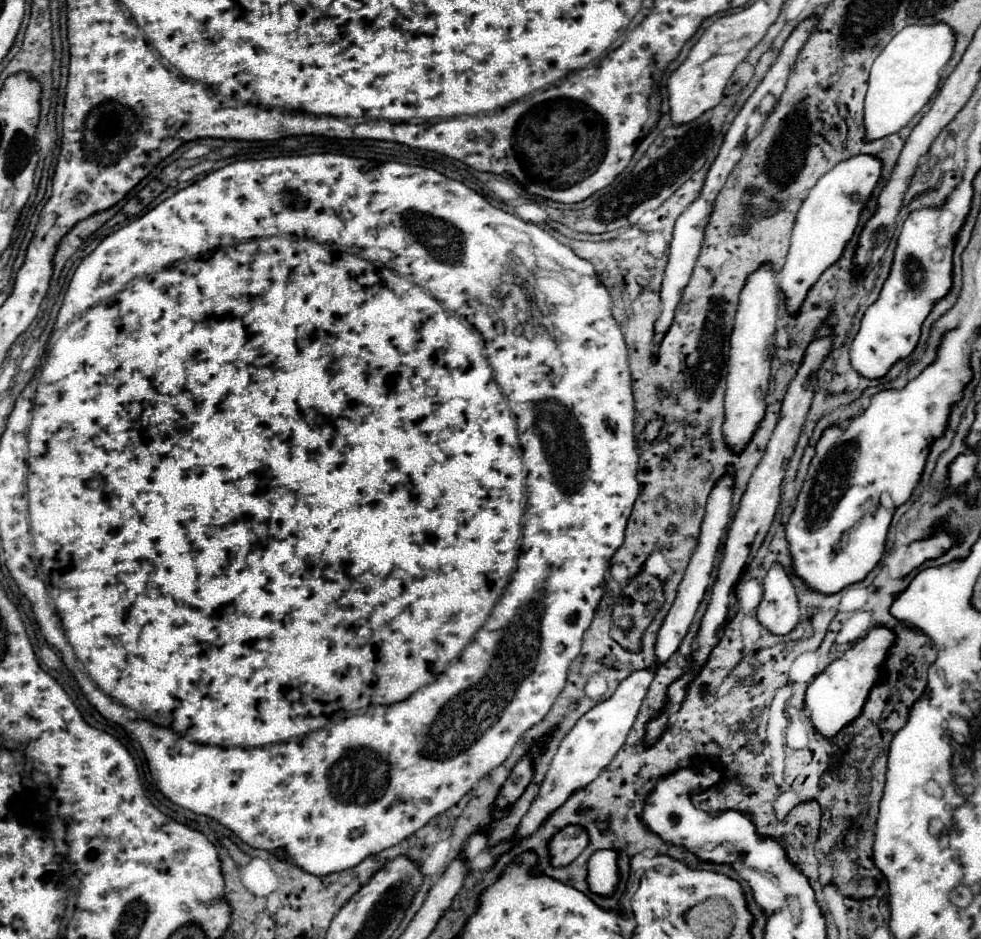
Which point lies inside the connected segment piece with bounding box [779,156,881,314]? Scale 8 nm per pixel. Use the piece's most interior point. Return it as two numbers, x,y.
828,218

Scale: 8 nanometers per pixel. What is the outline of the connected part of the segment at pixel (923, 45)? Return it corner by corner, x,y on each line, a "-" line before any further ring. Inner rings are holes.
937,22
929,26
905,26
893,40
883,48
871,68
869,90
865,94
865,142
881,140
905,128
911,118
933,98
939,90
941,70
953,56
955,32
951,26

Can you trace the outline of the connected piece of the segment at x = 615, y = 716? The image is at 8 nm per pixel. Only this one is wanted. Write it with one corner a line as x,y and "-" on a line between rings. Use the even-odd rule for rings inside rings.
637,670
619,684
619,688
611,698
599,702
595,708
591,708
585,716
577,720
577,724
559,744
557,754
553,756
553,762
549,766
549,772
541,782
539,796
535,798
531,810
523,816
523,822
519,824
519,834
517,834
519,838
533,834
543,824
543,818
547,818
551,810
557,810
567,800
567,794
573,794
575,790
593,782
599,776
599,772
611,762
617,750
625,744
625,738
635,722
635,716
641,708
641,700
645,698
653,676
655,676
653,670

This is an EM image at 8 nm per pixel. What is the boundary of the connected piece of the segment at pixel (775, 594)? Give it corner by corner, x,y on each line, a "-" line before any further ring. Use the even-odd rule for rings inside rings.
773,564
763,582
765,596
757,608
759,622
773,634
789,634
799,622
799,602
789,572

